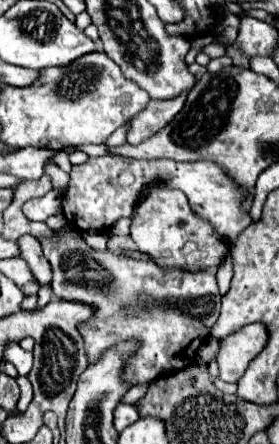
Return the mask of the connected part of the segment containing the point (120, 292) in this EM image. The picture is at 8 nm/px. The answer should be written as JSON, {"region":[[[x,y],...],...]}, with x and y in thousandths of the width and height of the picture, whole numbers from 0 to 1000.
{"region":[[[254,514],[226,532],[197,527],[183,541],[147,536],[140,545],[161,581],[190,595],[197,667],[333,694],[333,712],[283,734],[319,820],[341,820],[391,784],[462,766],[505,770],[505,784],[448,815],[434,838],[462,869],[548,860],[692,820],[742,743],[785,712],[792,662],[763,613],[584,613],[556,590],[484,586],[398,563],[333,563],[305,550],[290,523]]]}

